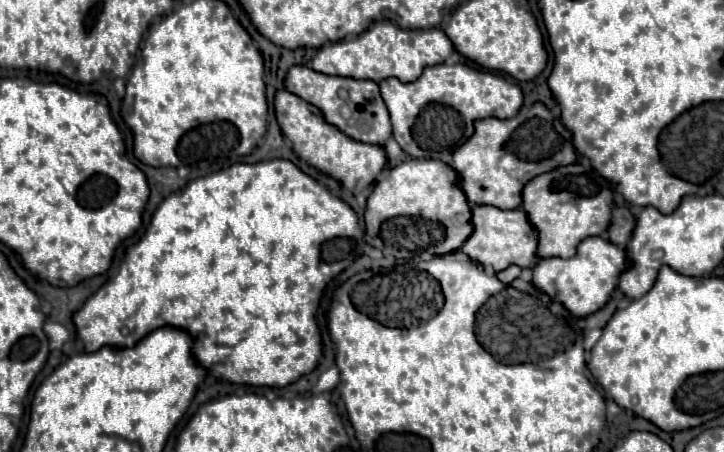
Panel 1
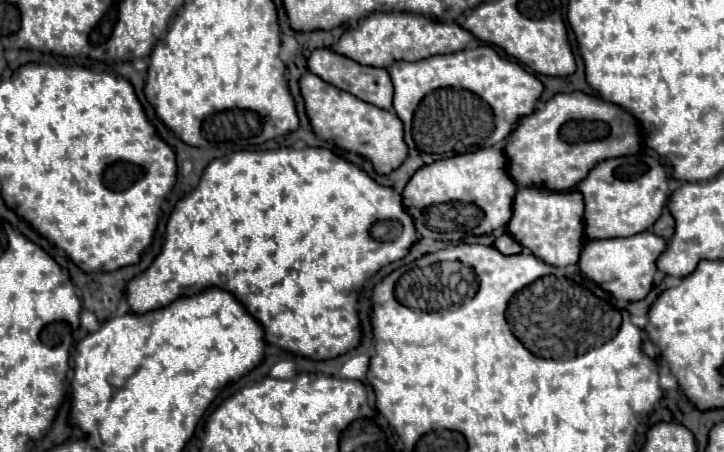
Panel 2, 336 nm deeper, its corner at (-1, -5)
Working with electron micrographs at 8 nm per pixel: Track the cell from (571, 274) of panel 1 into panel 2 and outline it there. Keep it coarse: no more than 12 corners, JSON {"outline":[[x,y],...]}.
{"outline":[[653,231],[587,241],[581,273],[645,299],[667,241]]}

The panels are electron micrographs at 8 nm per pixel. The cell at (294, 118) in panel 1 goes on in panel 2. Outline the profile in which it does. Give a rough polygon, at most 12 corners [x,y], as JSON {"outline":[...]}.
{"outline":[[315,73],[299,81],[313,131],[377,173],[407,157],[395,111]]}

